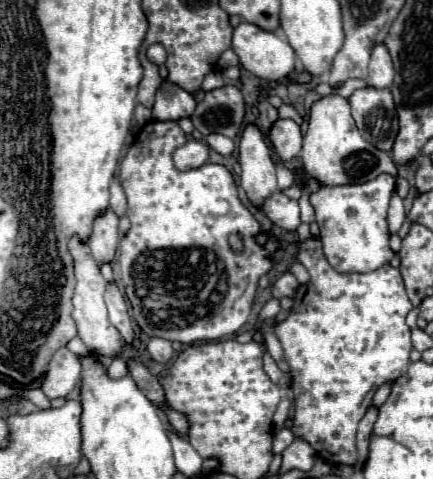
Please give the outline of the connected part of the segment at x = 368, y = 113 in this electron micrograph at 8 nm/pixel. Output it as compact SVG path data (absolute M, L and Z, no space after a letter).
M359 89L349 97L351 115L365 141L381 151L391 151L399 131L393 97L387 89Z

